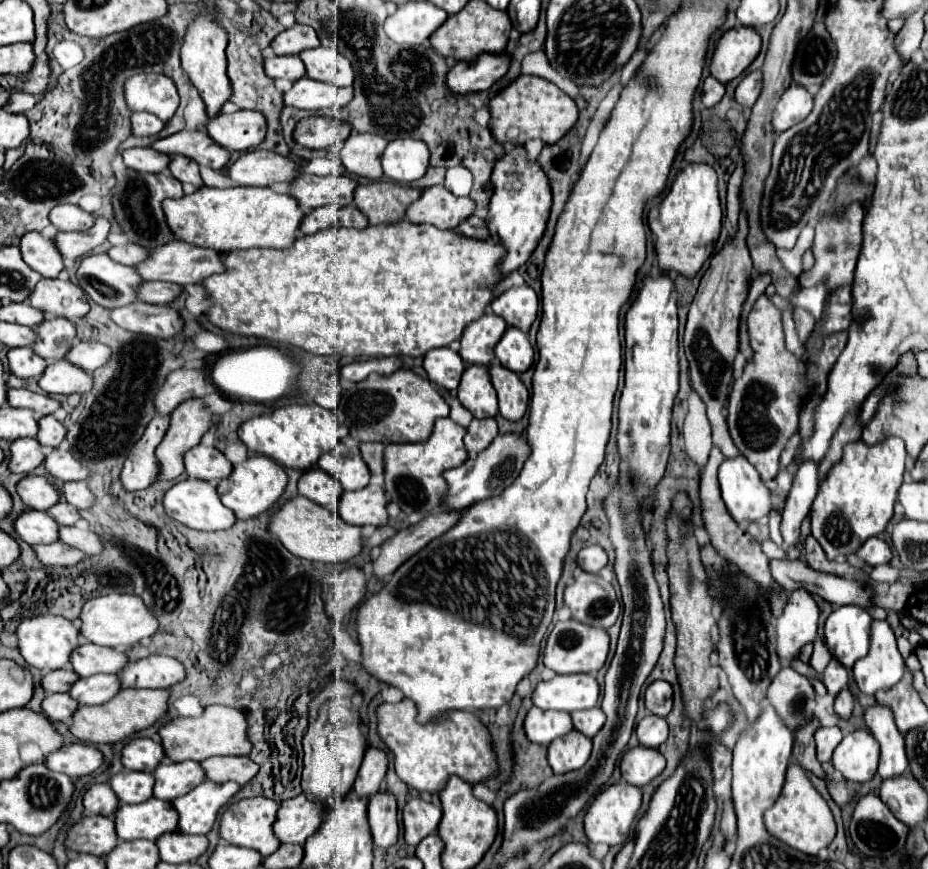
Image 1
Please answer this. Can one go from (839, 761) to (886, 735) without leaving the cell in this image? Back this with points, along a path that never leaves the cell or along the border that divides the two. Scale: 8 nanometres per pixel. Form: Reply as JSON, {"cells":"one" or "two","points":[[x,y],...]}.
{"cells":"two","points":[[866,728],[873,734],[873,737],[875,737],[877,743],[879,743],[880,745],[880,757],[878,760],[877,777]]}

